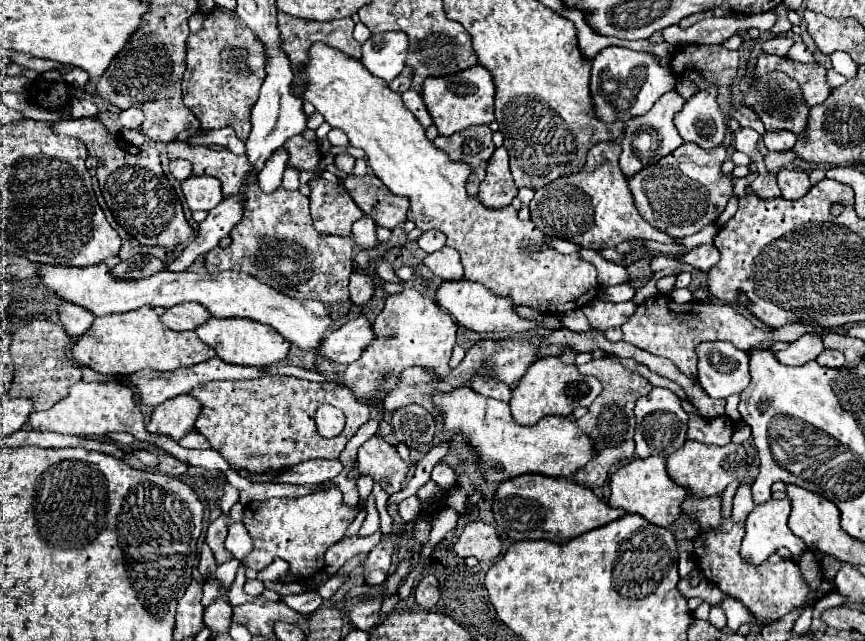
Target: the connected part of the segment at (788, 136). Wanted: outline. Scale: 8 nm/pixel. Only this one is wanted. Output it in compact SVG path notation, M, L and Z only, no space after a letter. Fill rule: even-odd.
M766 131L762 139L768 151L788 151L796 141L792 131Z

